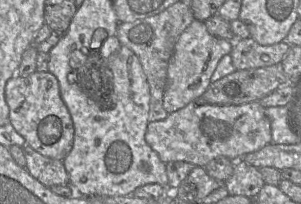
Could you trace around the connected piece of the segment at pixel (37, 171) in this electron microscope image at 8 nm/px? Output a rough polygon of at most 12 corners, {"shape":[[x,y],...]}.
{"shape":[[26,143],[27,171],[46,187],[69,184],[63,161]]}

